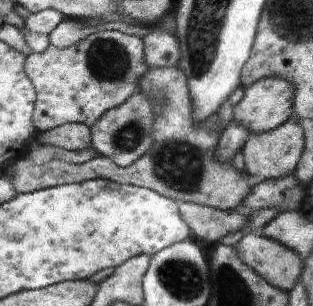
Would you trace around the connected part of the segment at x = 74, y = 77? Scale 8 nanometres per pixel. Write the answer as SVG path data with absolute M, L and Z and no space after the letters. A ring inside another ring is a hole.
M103 30L79 42L76 46L61 49L50 45L41 53L32 52L27 58L28 76L35 82L39 100L35 110L38 132L49 131L68 123L98 125L103 116L117 106L128 102L139 92L142 78L151 72L146 58L146 42L140 36L118 30Z

